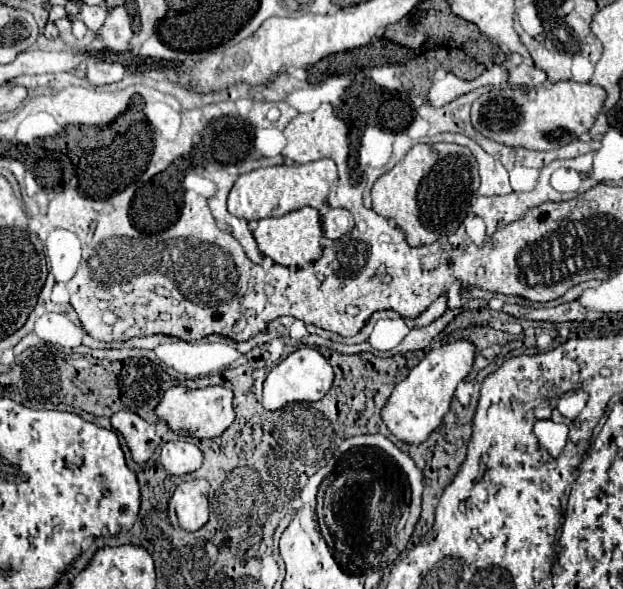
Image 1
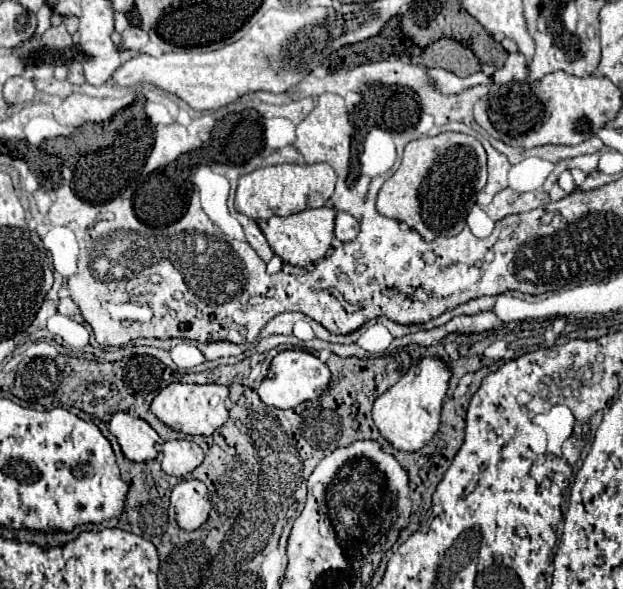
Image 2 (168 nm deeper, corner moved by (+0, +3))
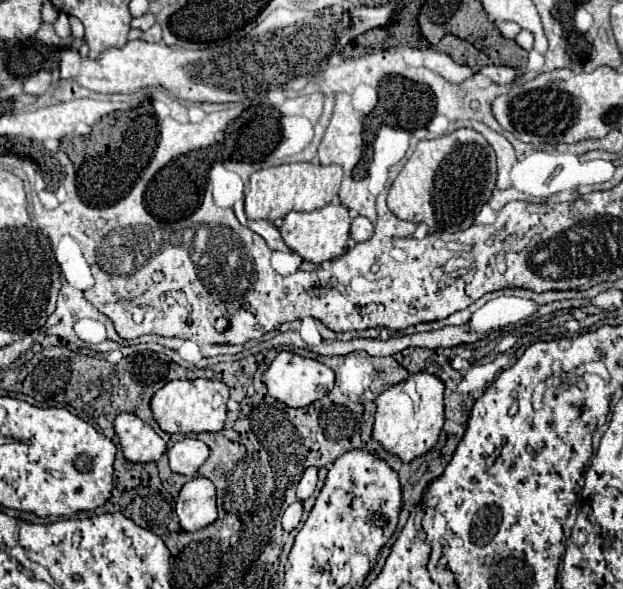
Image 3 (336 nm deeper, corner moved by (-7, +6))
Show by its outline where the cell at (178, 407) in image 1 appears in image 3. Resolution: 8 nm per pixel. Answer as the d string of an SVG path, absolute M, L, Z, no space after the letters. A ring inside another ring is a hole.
M171 380L151 398L151 412L159 428L167 434L189 434L189 432L217 432L225 424L229 388L219 380Z

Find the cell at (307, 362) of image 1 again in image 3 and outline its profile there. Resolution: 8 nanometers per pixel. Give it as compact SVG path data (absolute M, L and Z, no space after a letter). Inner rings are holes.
M279 352L273 364L265 372L265 384L267 384L269 396L293 408L309 406L311 402L323 398L333 388L333 382L335 382L335 374L329 366L311 358L301 358L295 352Z

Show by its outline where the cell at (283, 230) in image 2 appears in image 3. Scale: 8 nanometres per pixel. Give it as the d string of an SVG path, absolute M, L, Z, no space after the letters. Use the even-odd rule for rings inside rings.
M327 204L313 212L289 212L279 230L281 230L285 244L293 252L301 254L303 260L321 264L321 262L341 256L345 252L347 240L349 240L349 228L351 228L349 210L343 204Z

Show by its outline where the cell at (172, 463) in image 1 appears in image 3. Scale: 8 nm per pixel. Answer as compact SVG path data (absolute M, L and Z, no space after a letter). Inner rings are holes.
M185 438L185 440L175 442L169 448L167 456L169 456L169 466L171 466L173 472L185 474L185 476L193 476L203 466L203 462L207 460L209 448L201 440Z

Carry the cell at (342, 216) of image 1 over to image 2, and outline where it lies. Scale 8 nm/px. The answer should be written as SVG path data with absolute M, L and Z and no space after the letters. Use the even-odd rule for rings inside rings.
M336 211L336 223L334 223L334 237L338 241L352 241L358 235L358 221L346 213L346 211Z

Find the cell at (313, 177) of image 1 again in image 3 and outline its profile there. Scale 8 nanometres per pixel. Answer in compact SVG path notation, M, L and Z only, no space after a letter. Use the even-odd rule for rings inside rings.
M283 164L251 174L249 192L245 194L245 214L249 220L269 220L275 222L285 218L293 210L311 212L327 206L337 198L343 180L343 168L337 164Z

